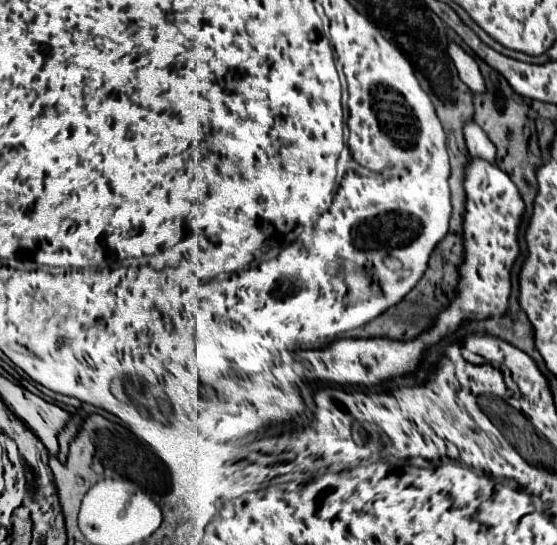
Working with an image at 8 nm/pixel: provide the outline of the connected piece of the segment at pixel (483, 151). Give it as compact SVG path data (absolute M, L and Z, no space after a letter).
M472 121L466 123L464 127L464 137L466 137L466 145L468 145L468 153L472 157L484 159L488 163L496 163L496 145L492 145L492 141L482 133L482 129Z

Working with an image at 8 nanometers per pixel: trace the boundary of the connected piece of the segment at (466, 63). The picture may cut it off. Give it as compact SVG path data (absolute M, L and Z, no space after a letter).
M450 41L448 55L450 55L450 59L454 61L454 65L456 65L456 69L458 69L460 79L462 79L474 93L484 95L484 93L486 93L486 85L484 85L484 77L482 77L482 73L480 73L480 69L478 69L478 63L476 63L462 47L458 47L458 45L452 43L452 41Z

